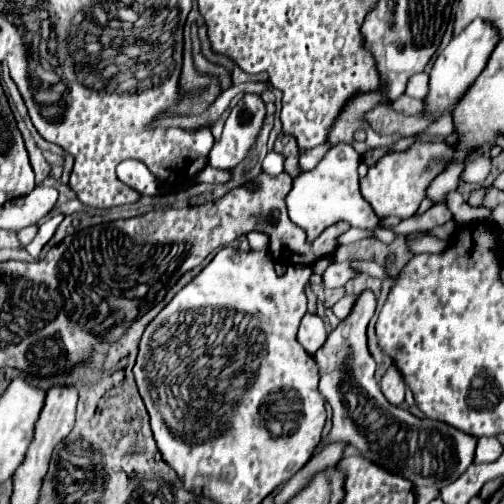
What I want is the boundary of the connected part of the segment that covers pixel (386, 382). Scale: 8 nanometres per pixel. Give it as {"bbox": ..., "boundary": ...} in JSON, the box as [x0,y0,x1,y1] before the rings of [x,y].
{"bbox":[380,366,406,406],"boundary":[[[392,366],[388,368],[388,372],[384,374],[382,382],[380,382],[380,388],[382,388],[382,394],[388,398],[390,404],[398,406],[404,402],[404,392],[406,392],[406,386],[404,386],[404,380],[402,380],[402,374]]]}

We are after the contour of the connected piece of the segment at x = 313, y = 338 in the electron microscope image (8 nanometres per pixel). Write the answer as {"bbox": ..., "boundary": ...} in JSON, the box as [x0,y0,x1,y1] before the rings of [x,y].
{"bbox":[298,314,326,354],"boundary":[[[306,314],[302,318],[300,330],[298,330],[298,340],[308,350],[308,354],[314,354],[326,340],[326,326],[324,320],[318,314]]]}

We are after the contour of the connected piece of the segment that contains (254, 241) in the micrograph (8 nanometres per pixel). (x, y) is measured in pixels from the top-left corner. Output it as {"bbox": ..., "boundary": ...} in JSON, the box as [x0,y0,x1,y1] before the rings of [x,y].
{"bbox":[248,232,269,250],"boundary":[[[248,232],[248,242],[250,242],[250,248],[252,250],[266,250],[269,246],[269,238],[267,235],[261,232]]]}

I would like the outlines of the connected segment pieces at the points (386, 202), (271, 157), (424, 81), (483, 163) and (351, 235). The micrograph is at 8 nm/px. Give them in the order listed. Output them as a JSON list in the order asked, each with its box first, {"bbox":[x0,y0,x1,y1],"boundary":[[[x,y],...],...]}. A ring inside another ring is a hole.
[{"bbox":[360,140,452,220],"boundary":[[[422,140],[400,154],[386,154],[374,166],[370,166],[368,174],[360,180],[362,196],[370,196],[370,206],[378,218],[398,216],[400,220],[406,220],[424,200],[428,184],[444,170],[444,158],[448,160],[450,156],[452,148],[448,144],[432,144]]]},{"bbox":[262,152,284,176],"boundary":[[[268,152],[268,156],[264,158],[264,164],[262,164],[262,172],[270,174],[270,176],[282,174],[284,172],[284,158],[276,152]]]},{"bbox":[406,72,428,98],"boundary":[[[420,72],[416,76],[412,76],[412,80],[408,80],[406,84],[406,94],[412,96],[412,98],[424,98],[428,92],[428,74],[426,72]]]},{"bbox":[464,158,490,184],"boundary":[[[480,158],[476,162],[468,162],[466,170],[464,170],[464,180],[472,182],[472,184],[482,184],[484,178],[490,172],[490,160],[488,158]]]},{"bbox":[338,228,374,244],"boundary":[[[350,228],[348,232],[344,232],[344,236],[340,236],[340,242],[338,242],[338,244],[350,244],[350,242],[356,242],[356,240],[360,240],[360,238],[366,238],[366,236],[374,236],[374,232]]]}]

